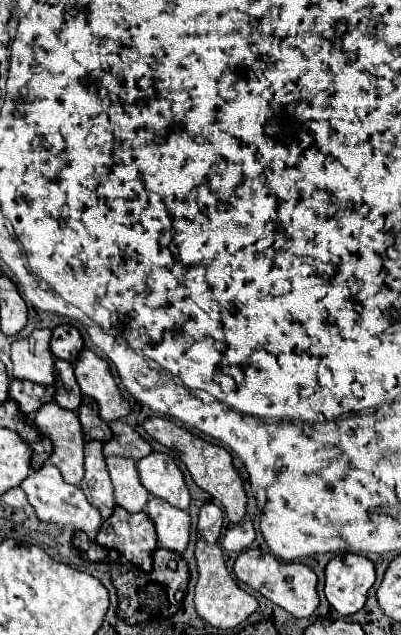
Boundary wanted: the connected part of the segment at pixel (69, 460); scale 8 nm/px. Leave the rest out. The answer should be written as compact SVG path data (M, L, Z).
M56 402L44 404L36 416L34 424L38 432L52 440L50 462L58 466L68 484L80 484L84 478L84 434L78 422L78 412L62 410Z

